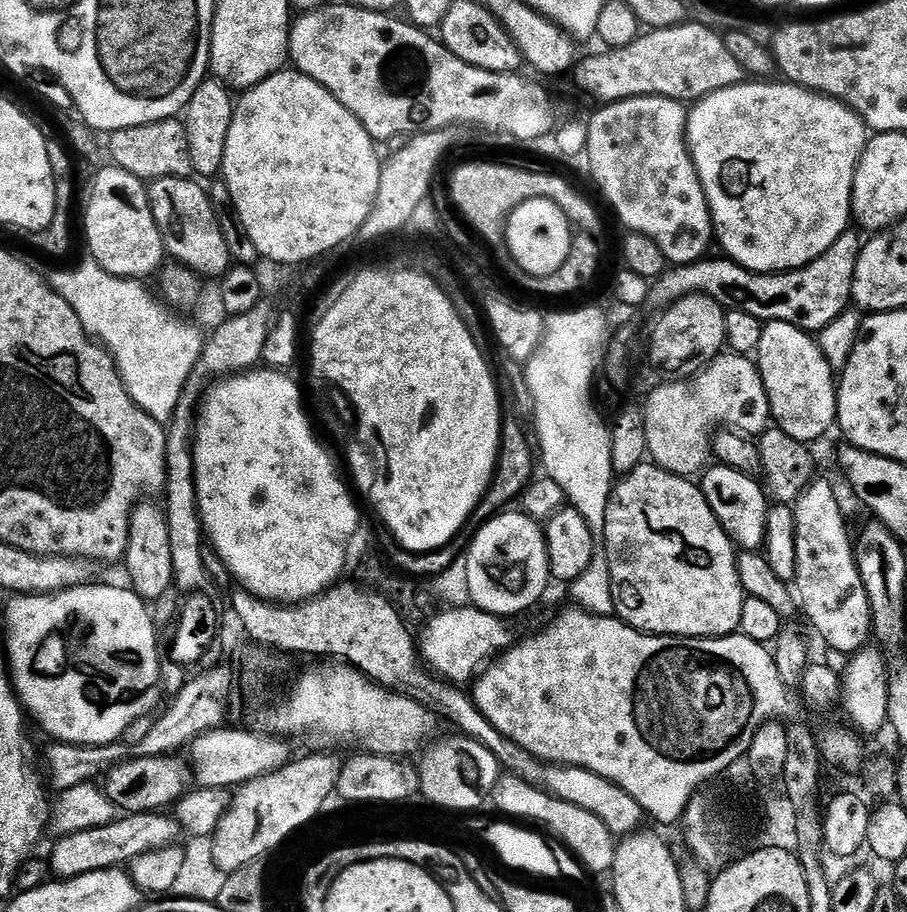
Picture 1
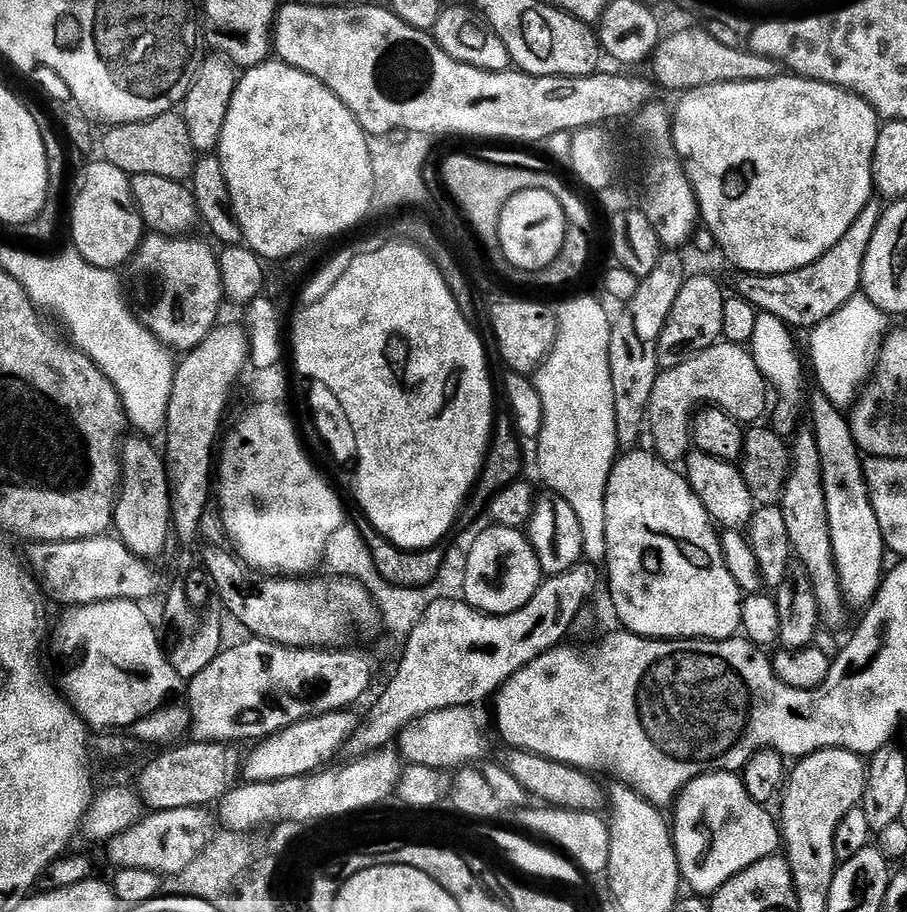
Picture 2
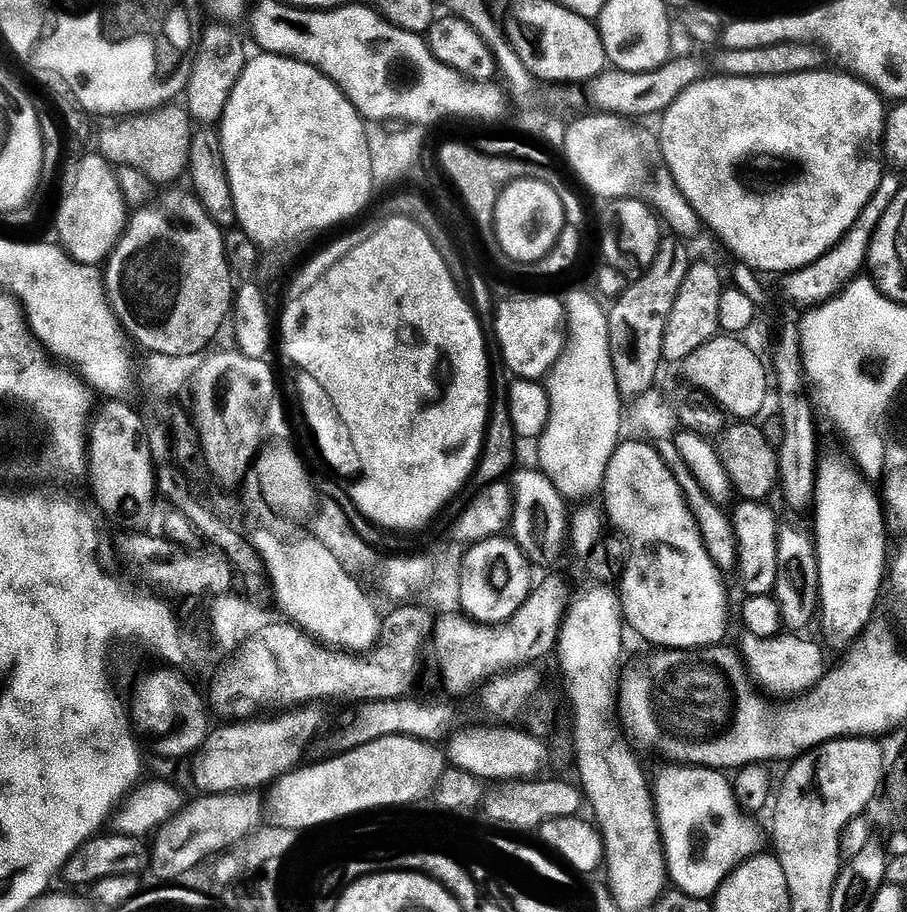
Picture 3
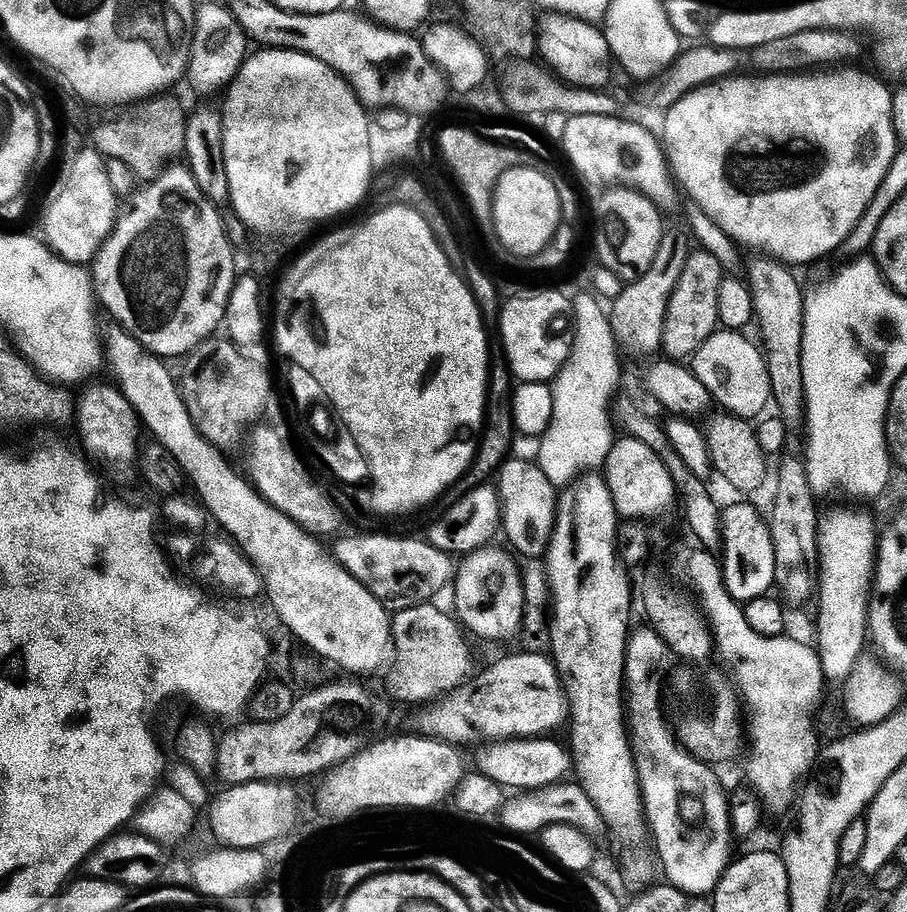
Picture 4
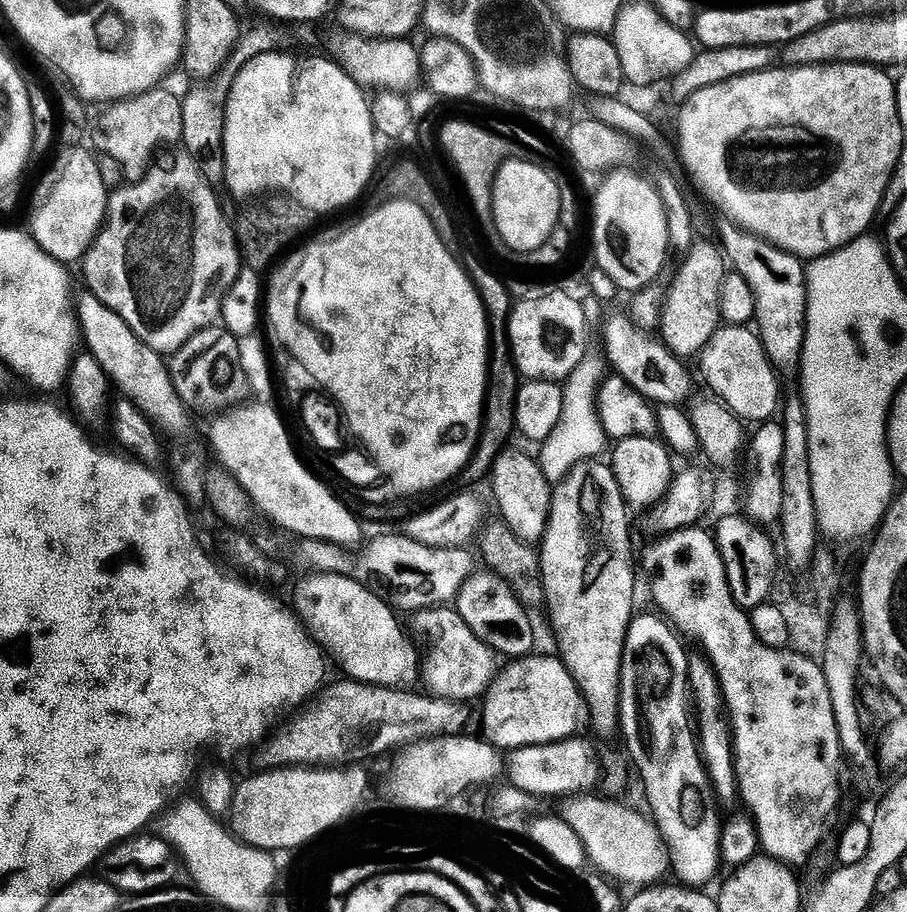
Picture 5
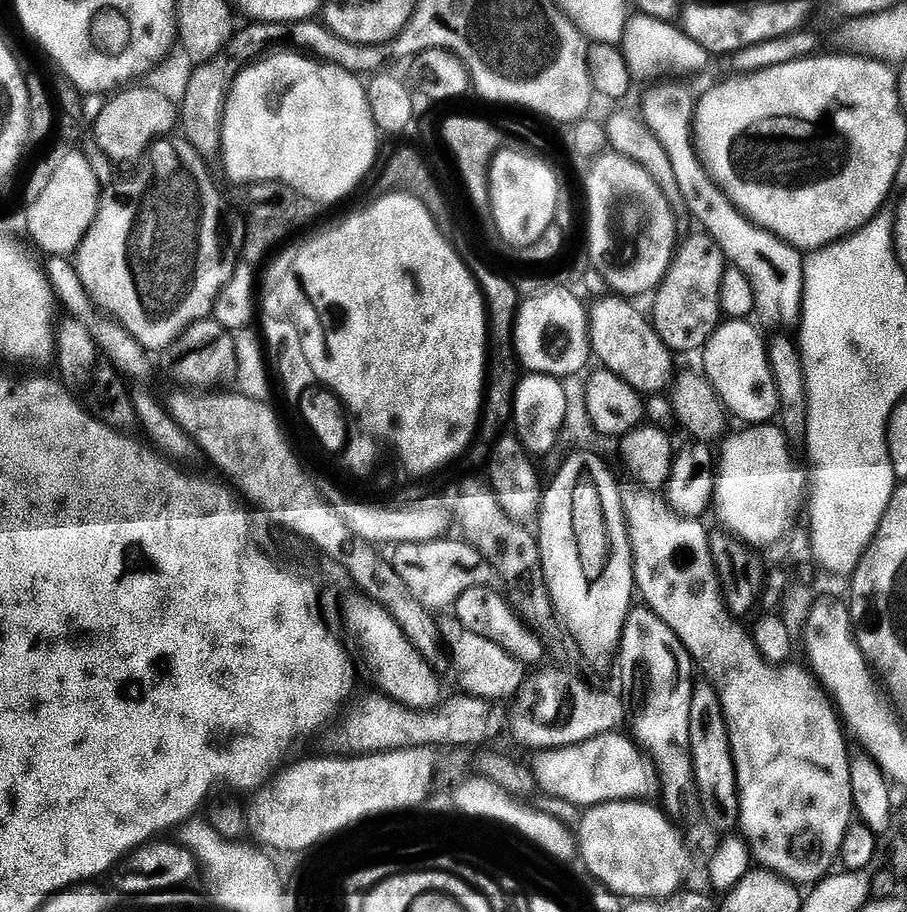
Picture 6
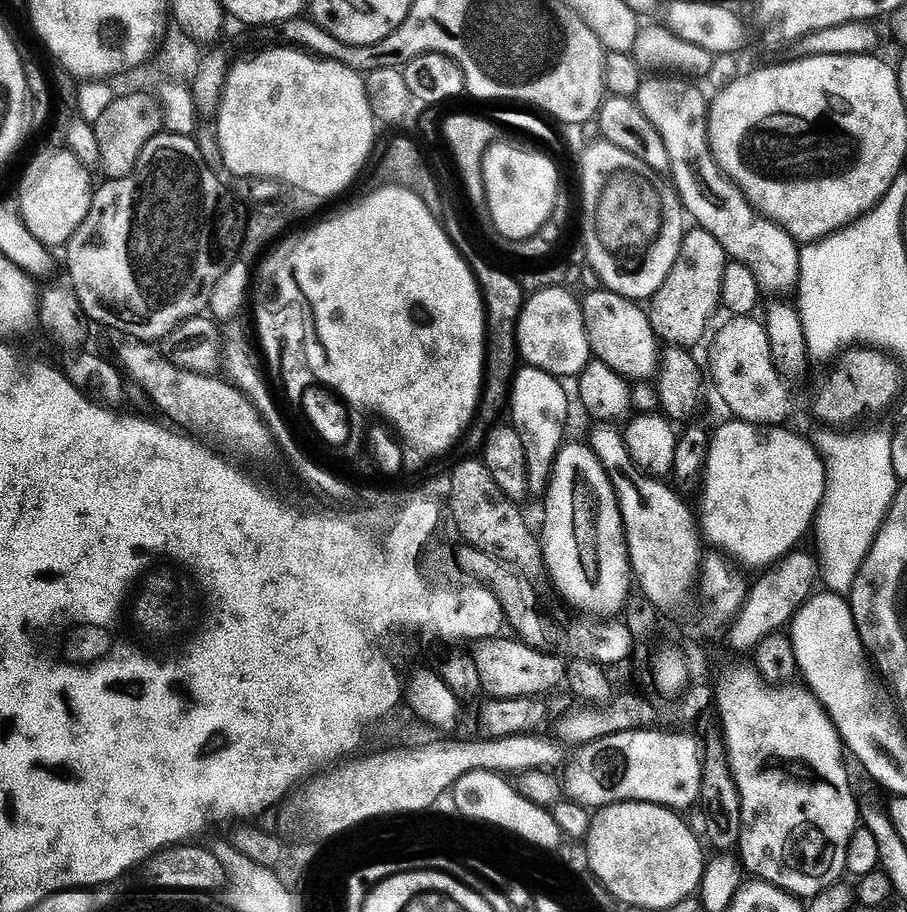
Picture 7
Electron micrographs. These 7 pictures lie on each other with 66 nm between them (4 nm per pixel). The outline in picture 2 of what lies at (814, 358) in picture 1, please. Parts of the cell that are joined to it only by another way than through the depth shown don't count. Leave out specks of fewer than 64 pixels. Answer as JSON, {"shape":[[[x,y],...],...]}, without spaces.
{"shape":[[[765,312],[760,313],[757,324],[754,325],[754,338],[750,345],[750,351],[754,362],[758,366],[758,370],[764,375],[765,381],[770,385],[771,391],[780,399],[780,405],[776,408],[776,413],[773,414],[772,420],[770,420],[770,426],[779,436],[785,438],[792,438],[797,435],[800,424],[800,403],[802,405],[806,400],[806,389],[804,390],[804,368],[806,372],[806,364],[800,361],[800,356],[796,353],[796,340],[794,337],[793,329],[788,325],[783,324],[778,318],[774,318],[770,314]]]}

